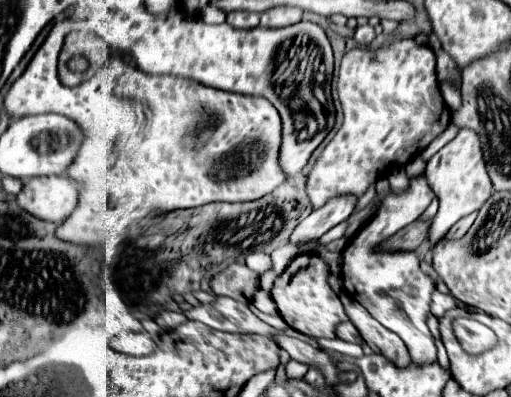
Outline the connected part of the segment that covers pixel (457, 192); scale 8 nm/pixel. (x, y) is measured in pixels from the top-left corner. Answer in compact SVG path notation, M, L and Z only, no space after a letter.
M462 128L452 142L448 142L442 150L438 150L428 160L424 176L430 184L430 188L434 190L434 194L438 196L438 200L440 200L440 210L434 216L430 230L428 230L431 246L440 242L446 236L446 232L460 218L464 218L472 212L478 212L482 208L482 204L488 200L488 196L492 196L492 182L490 182L488 172L486 172L480 140L474 134L474 130L468 130L468 128Z

